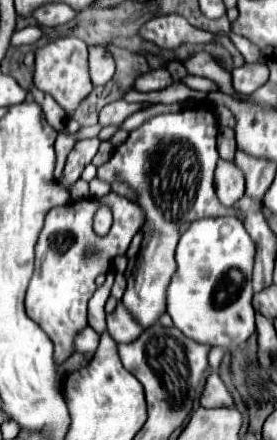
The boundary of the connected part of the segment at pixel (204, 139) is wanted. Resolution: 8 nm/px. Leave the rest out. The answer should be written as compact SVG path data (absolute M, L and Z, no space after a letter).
M196 107L182 113L156 115L112 151L112 157L98 167L96 177L104 183L126 183L138 193L136 205L144 211L142 245L136 265L128 277L128 287L122 297L126 309L146 329L166 311L166 289L176 271L174 249L180 239L180 225L204 217L222 217L228 209L214 193L214 169L218 119L210 109Z

